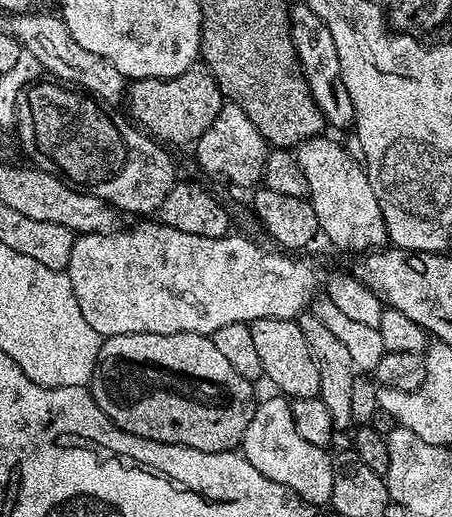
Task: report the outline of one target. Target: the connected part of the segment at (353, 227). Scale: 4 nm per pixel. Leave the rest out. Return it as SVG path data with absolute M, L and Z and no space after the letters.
M327 136L301 143L294 151L294 156L301 164L301 172L305 172L309 201L319 221L322 237L327 237L339 250L375 252L388 245L381 204L377 204L377 196L373 196L373 184L369 184L366 169L358 161L355 163Z

